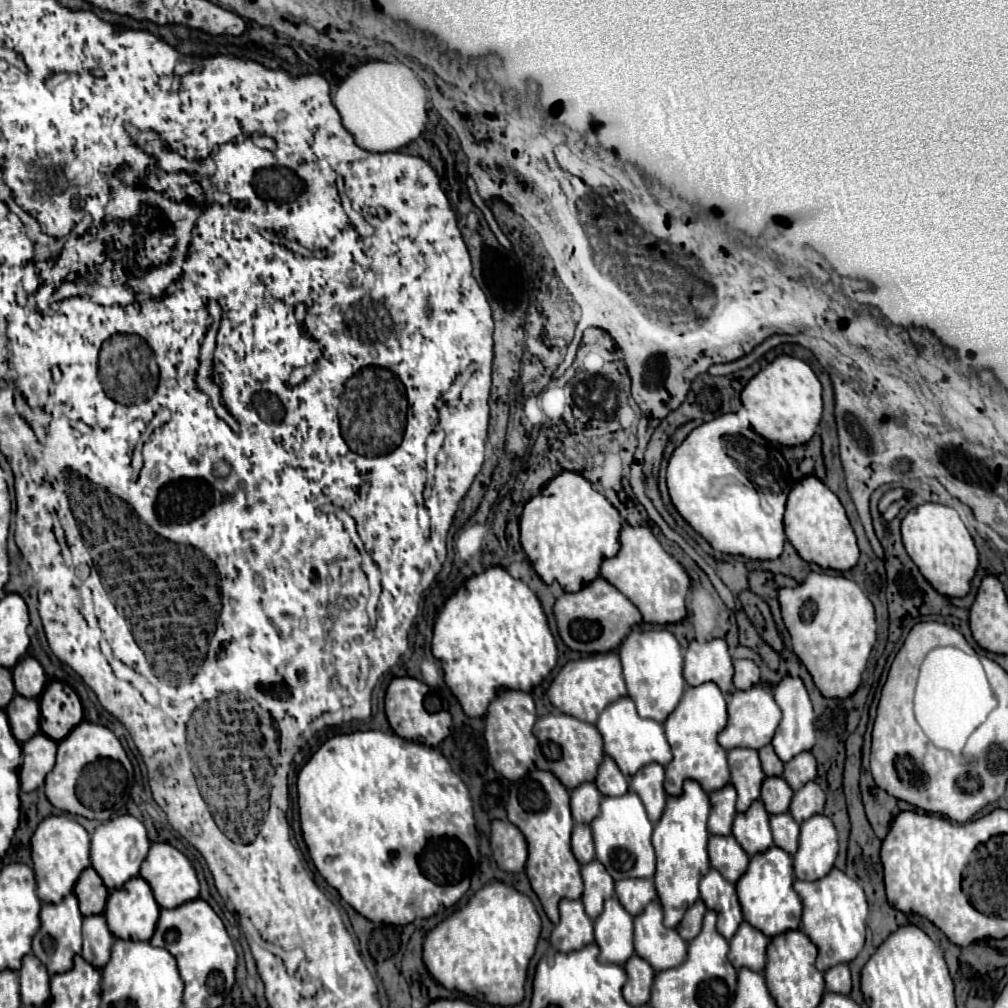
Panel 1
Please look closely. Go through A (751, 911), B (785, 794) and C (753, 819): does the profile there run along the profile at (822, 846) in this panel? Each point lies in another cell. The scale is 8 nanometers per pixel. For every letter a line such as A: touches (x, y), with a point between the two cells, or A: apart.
A: touches (793, 867)
B: apart
C: apart

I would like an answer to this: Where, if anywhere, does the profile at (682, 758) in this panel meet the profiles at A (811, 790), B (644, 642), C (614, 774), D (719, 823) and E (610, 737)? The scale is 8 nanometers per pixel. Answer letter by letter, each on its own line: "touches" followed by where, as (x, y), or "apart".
A: apart
B: touches (676, 705)
C: apart
D: touches (721, 788)
E: touches (667, 743)

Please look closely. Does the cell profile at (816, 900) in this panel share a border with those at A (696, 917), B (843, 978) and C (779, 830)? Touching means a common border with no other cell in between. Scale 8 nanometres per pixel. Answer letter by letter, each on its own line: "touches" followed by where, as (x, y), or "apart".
A: apart
B: touches (835, 965)
C: apart

